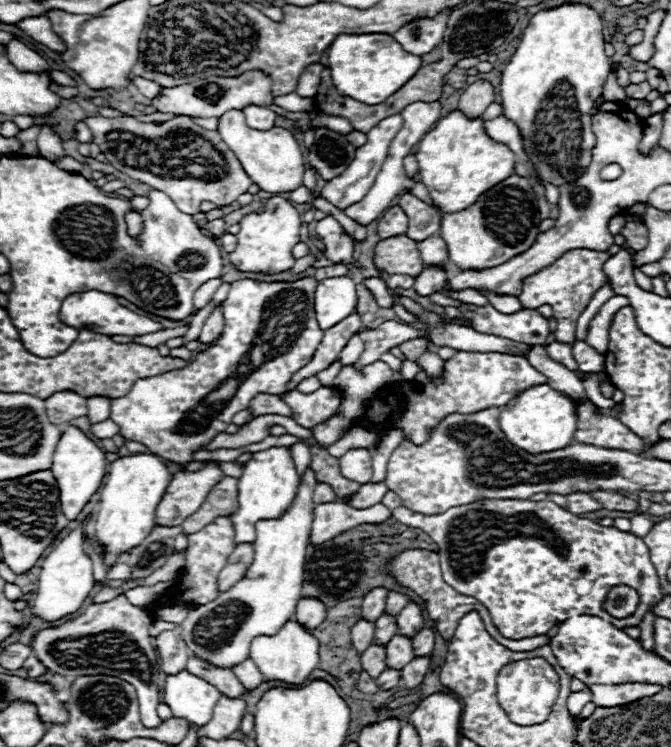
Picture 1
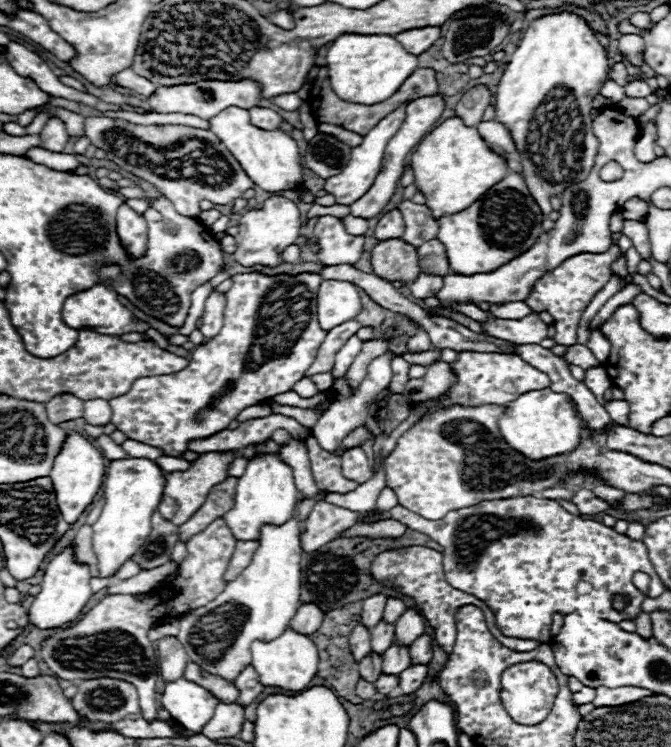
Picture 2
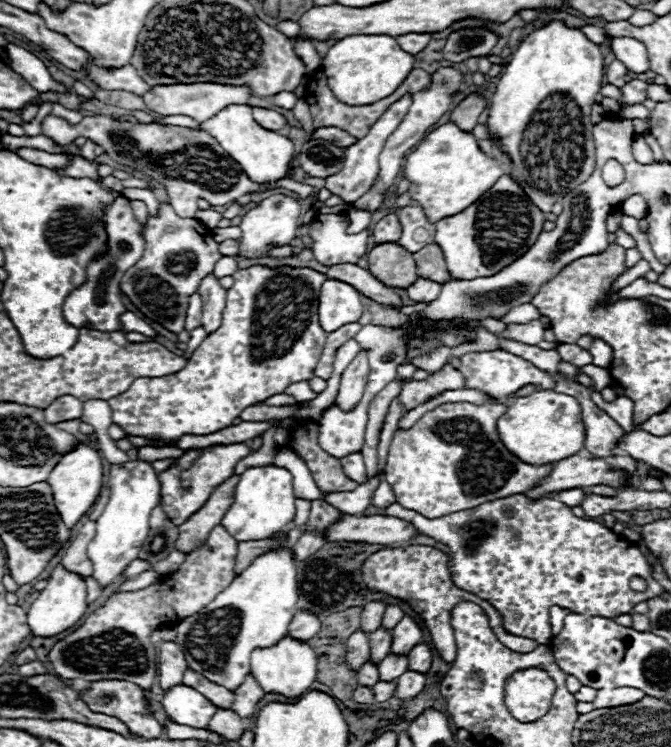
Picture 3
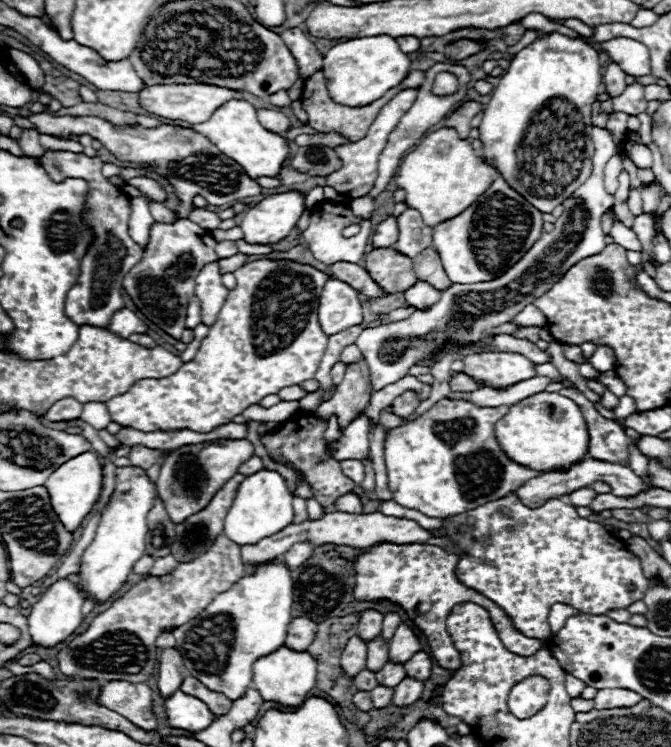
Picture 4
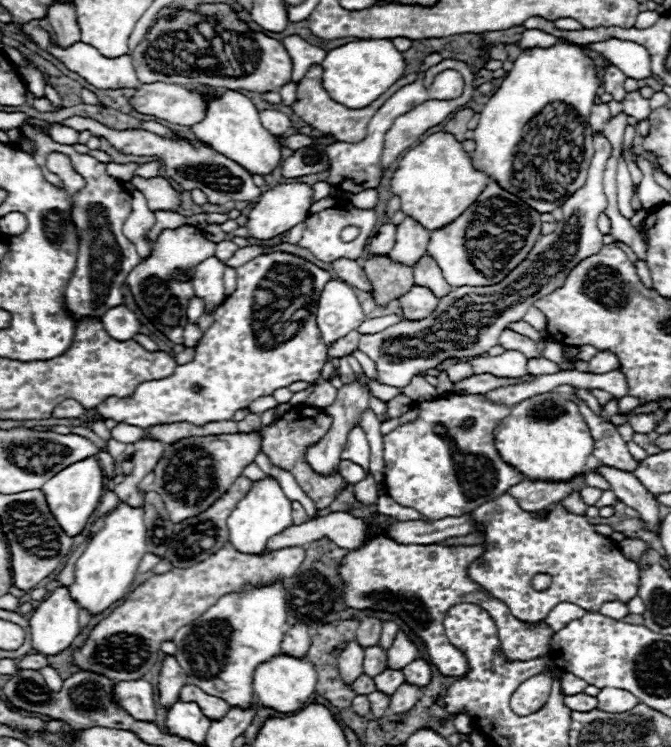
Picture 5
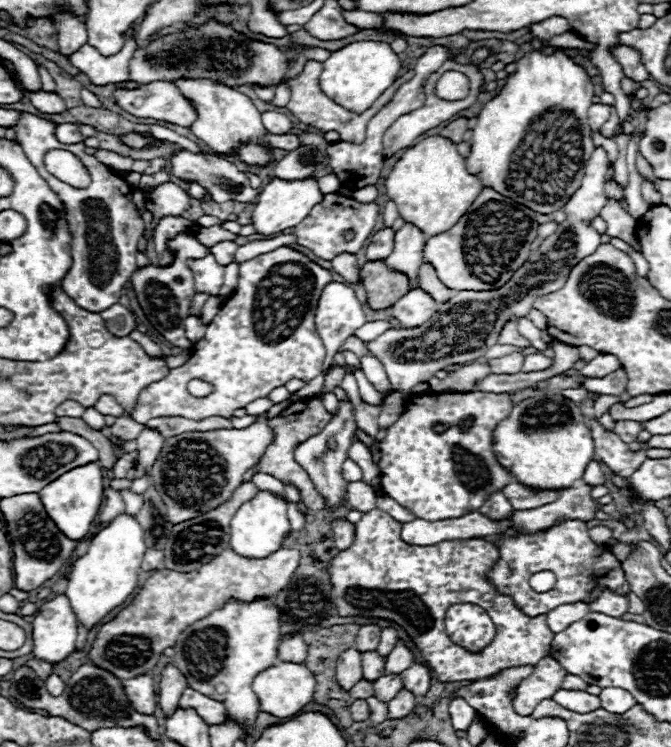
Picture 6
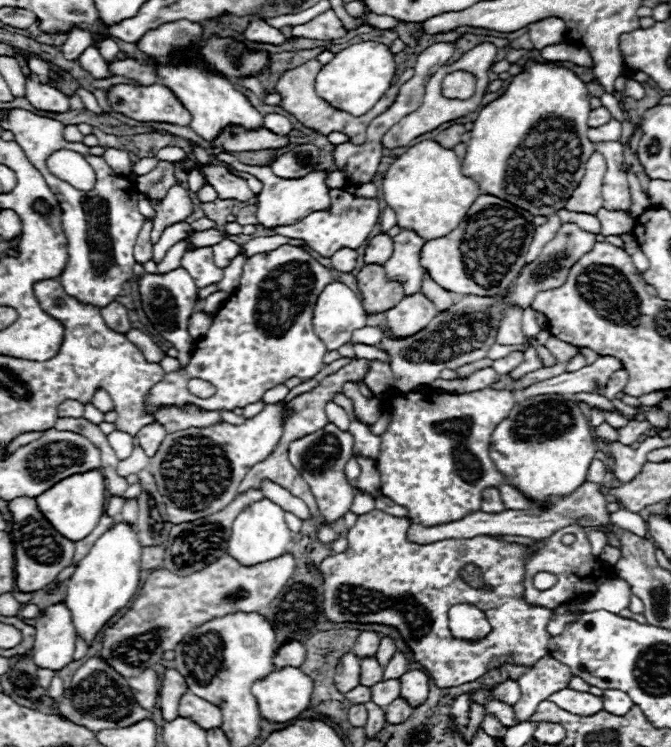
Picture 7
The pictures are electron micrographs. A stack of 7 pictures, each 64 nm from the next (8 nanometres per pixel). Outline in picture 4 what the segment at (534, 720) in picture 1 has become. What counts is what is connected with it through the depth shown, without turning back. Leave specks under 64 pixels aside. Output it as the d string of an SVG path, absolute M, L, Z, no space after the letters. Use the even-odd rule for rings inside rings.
M528 676L512 686L508 696L510 712L516 718L530 718L540 712L548 702L550 682L544 676Z

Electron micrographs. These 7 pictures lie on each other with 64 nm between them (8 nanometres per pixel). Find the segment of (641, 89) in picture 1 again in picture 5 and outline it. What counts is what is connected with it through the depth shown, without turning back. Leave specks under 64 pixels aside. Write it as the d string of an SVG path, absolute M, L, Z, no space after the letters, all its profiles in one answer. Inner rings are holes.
M634 90L634 92L628 92L622 102L612 100L612 102L608 102L608 104L610 104L610 112L612 112L612 114L624 112L624 114L634 116L634 118L638 118L638 120L644 120L644 118L648 118L648 114L650 114L650 104L648 104L648 102L650 102L650 100L646 100L646 98L640 96L640 90Z

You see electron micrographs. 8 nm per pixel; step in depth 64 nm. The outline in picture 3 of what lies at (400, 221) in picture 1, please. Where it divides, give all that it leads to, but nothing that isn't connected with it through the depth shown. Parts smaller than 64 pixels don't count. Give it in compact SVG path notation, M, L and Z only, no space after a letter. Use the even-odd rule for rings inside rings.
M388 214L384 216L376 226L374 226L374 242L376 244L382 244L382 242L398 242L402 234L402 226L400 226L400 220L396 214Z

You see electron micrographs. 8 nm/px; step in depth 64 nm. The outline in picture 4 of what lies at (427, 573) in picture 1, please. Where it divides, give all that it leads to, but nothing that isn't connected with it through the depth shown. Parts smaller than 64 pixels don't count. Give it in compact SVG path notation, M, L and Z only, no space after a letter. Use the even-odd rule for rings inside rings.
M376 544L366 554L362 554L354 564L356 566L354 598L356 600L388 598L394 604L400 604L408 612L414 626L418 630L422 630L422 634L426 636L432 658L442 668L448 668L448 670L460 668L460 656L458 656L458 650L454 648L452 640L448 638L444 620L448 618L454 604L460 604L460 602L466 602L466 600L476 602L490 612L492 623L500 640L514 654L528 656L528 654L538 652L542 646L546 646L544 642L540 642L536 638L528 638L528 636L516 632L510 618L504 614L504 610L500 606L496 606L486 596L478 594L476 590L470 590L464 584L460 584L456 574L454 574L456 564L458 564L458 556L448 554L438 546L430 546L430 544L408 544L408 546Z

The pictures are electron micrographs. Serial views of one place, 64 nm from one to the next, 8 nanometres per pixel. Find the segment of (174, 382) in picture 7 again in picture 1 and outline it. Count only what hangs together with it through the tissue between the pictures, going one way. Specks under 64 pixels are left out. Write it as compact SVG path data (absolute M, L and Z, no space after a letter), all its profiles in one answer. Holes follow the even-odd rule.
M314 278L274 284L258 280L234 282L222 304L226 324L220 340L200 352L190 366L140 378L126 396L112 400L110 418L120 426L120 436L144 444L150 452L174 464L190 464L194 452L212 442L216 434L222 434L232 416L246 410L258 392L284 392L292 374L310 362L324 336L314 314L314 290ZM228 378L234 378L238 388L230 400L218 404L222 408L194 408L204 404L206 396L218 390Z

